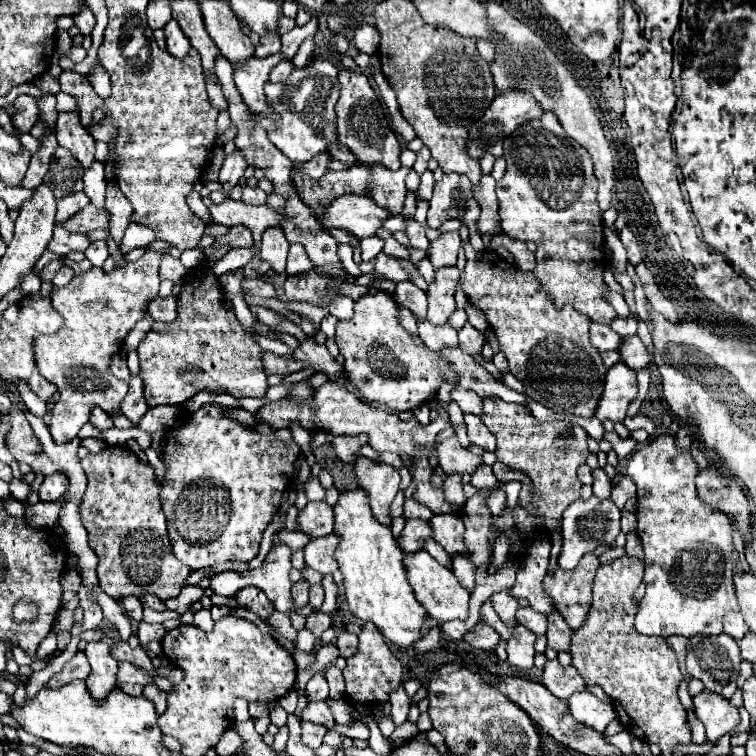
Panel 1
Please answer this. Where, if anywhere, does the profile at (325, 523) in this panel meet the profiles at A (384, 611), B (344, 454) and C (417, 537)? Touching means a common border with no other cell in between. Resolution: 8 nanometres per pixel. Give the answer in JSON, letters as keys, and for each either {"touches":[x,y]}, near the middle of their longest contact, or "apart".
{"A":{"touches":[334,518]},"B":"apart","C":"apart"}

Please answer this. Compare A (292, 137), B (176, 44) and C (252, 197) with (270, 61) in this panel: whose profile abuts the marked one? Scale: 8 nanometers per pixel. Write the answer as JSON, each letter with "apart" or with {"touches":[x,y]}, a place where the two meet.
{"A":{"touches":[269,105]},"B":"apart","C":"apart"}

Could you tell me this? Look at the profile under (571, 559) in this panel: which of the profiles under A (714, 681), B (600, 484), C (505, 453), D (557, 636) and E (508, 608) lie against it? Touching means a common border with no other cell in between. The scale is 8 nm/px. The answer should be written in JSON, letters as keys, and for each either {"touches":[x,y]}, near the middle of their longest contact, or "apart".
{"A":"apart","B":{"touches":[599,498]},"C":{"touches":[559,518]},"D":"apart","E":"apart"}

